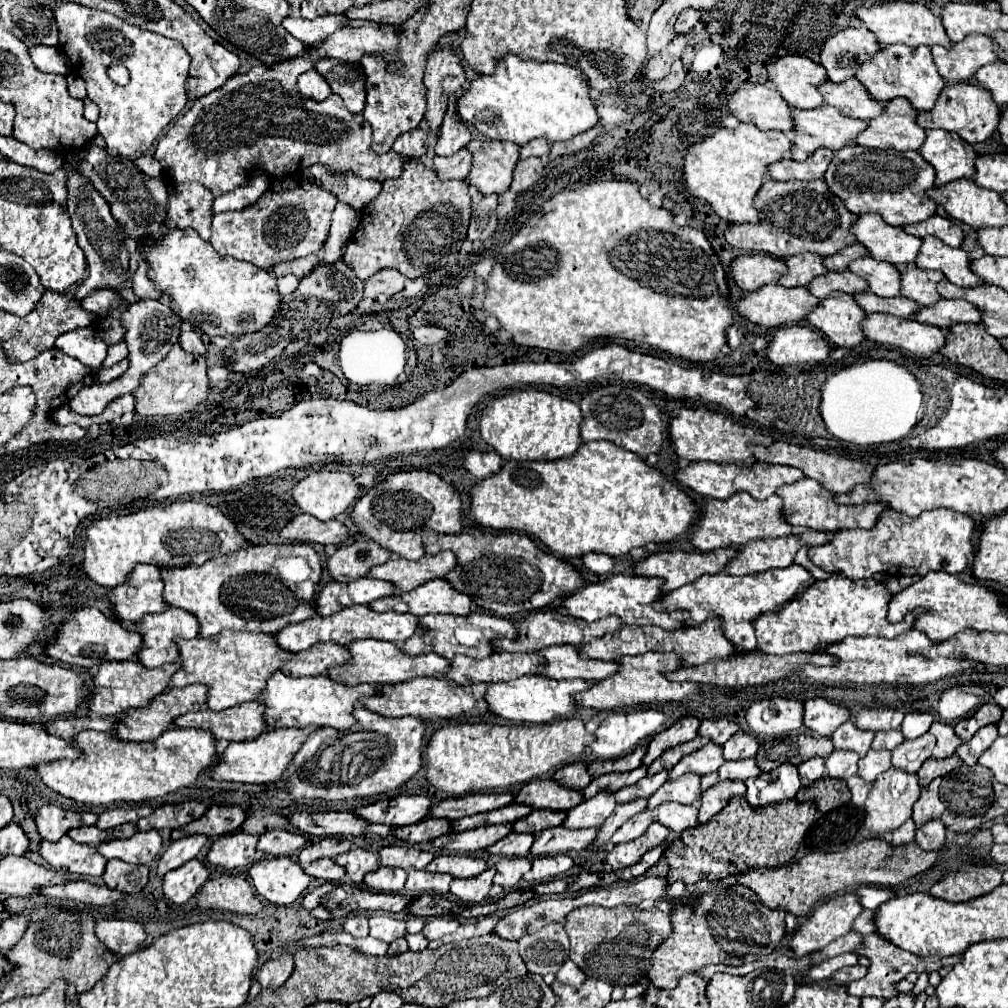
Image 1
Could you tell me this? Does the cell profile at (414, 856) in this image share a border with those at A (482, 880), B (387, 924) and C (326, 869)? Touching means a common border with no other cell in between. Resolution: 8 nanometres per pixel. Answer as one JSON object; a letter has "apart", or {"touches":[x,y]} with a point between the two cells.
{"A":"apart","B":"apart","C":"apart"}

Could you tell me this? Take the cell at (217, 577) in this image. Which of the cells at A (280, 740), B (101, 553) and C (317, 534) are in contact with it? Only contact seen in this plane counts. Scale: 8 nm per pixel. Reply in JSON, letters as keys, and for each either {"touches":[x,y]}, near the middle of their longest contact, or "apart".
{"A":"apart","B":{"touches":[206,561]},"C":{"touches":[301,542]}}

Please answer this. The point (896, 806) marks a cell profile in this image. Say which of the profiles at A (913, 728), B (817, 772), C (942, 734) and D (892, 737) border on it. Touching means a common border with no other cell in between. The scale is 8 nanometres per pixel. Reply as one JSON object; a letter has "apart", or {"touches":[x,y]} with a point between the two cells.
{"A":"apart","B":"apart","C":"apart","D":"apart"}

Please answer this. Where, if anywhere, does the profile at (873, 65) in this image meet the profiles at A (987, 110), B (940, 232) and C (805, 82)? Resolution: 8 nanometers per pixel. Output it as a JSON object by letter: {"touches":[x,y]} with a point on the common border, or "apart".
{"A":{"touches":[936,101]},"B":"apart","C":"apart"}

